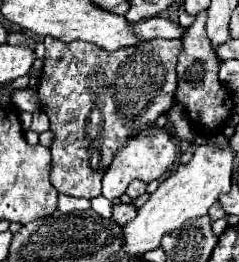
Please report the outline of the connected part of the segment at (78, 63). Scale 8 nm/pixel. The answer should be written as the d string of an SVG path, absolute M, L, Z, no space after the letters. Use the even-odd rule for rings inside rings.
M45 37L45 67L39 83L39 103L41 109L49 115L51 131L53 131L53 165L51 165L51 185L65 195L93 199L101 195L101 177L105 169L113 161L113 153L121 149L121 141L129 137L129 133L139 133L145 125L157 121L161 113L167 113L173 105L173 95L177 87L177 55L181 51L179 39L151 39L143 41L135 47L125 47L121 51L105 53L105 49L93 43L61 43Z

